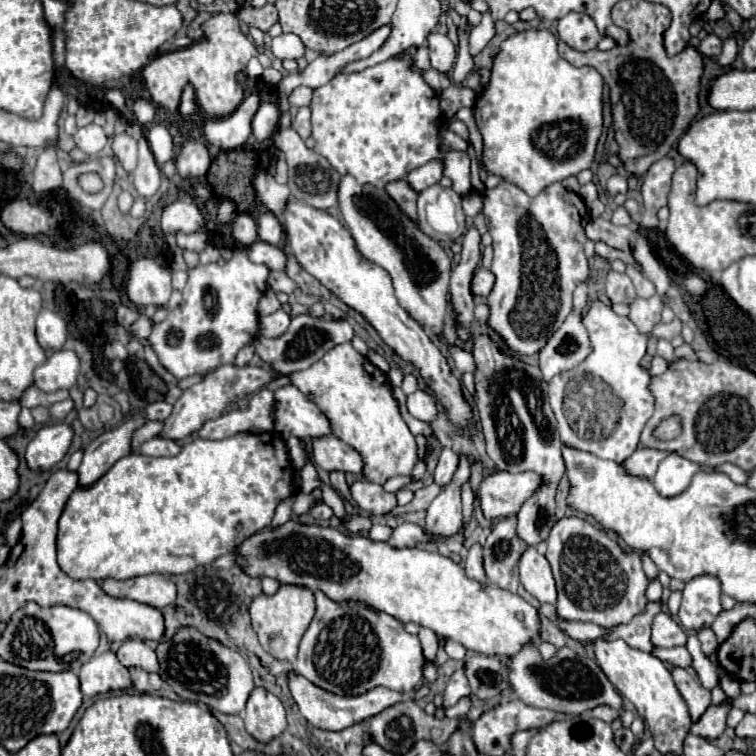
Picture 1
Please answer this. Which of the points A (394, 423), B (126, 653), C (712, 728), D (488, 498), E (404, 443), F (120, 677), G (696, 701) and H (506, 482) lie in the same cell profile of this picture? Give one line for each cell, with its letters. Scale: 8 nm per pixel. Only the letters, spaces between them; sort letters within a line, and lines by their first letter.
A E
B
C
D H
F
G

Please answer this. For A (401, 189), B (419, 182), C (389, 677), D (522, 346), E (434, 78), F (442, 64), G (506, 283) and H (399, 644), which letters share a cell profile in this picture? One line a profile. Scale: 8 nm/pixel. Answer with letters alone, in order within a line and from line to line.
A
B
C H
D G
E
F

